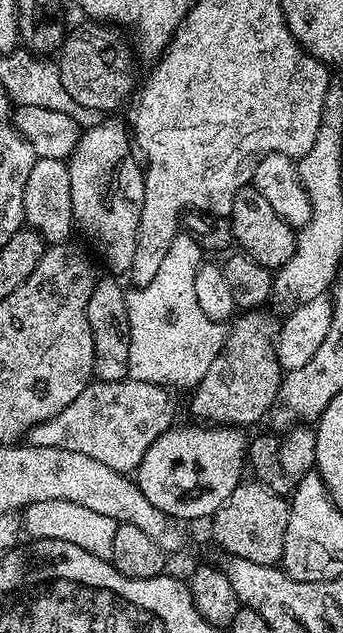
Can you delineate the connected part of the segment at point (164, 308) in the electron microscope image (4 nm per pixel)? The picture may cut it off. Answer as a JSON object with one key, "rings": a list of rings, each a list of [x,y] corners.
{"rings":[[[179,233],[175,236],[174,250],[161,265],[153,281],[128,292],[130,378],[170,385],[172,388],[195,389],[223,351],[229,338],[228,332],[223,332],[224,324],[214,323],[205,317],[205,313],[201,313],[201,305],[197,305],[195,275],[199,271],[200,262],[199,244],[190,235]]]}

